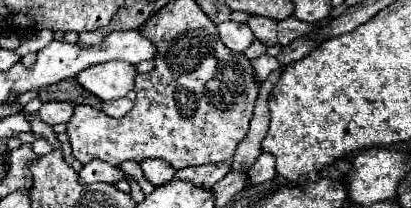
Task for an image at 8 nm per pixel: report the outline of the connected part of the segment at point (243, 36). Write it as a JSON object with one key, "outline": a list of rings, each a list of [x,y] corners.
{"outline":[[[222,22],[218,24],[218,34],[222,42],[226,42],[226,46],[234,52],[244,52],[254,42],[254,34],[250,28],[246,28],[244,22]]]}

